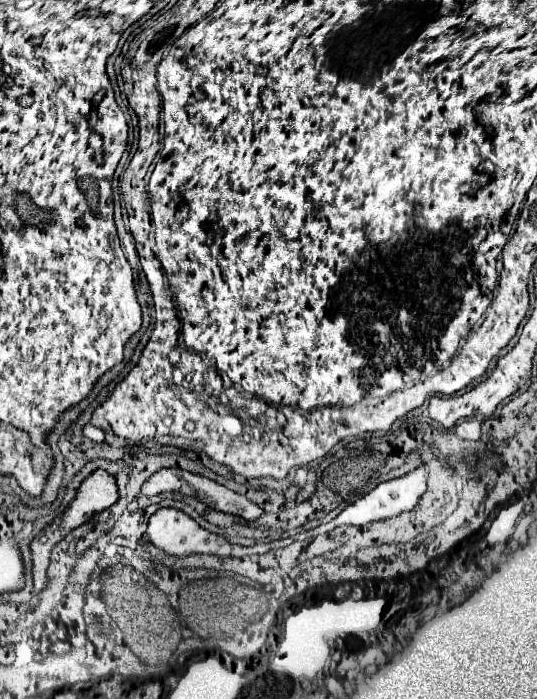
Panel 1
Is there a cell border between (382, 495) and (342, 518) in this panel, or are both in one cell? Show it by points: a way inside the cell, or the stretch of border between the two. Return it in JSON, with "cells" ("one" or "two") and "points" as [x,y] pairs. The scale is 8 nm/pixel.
{"cells":"one","points":[[362,511]]}

